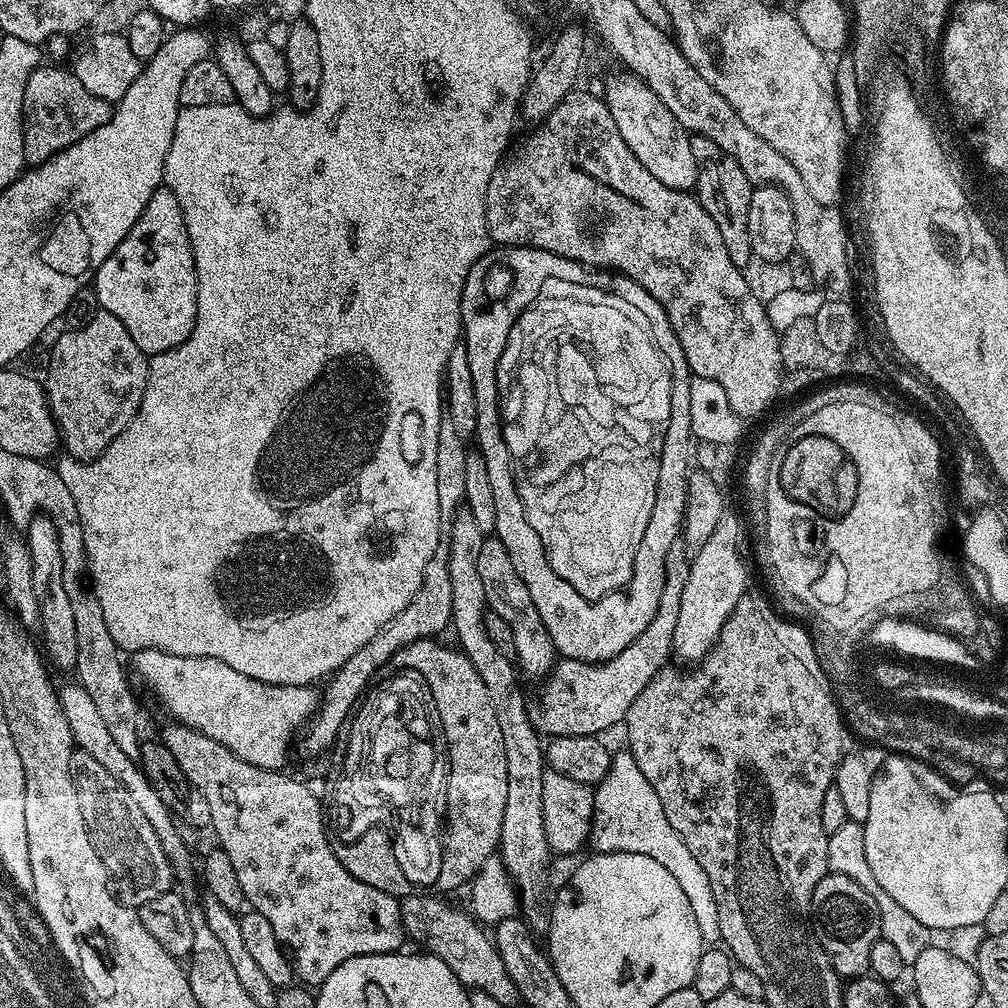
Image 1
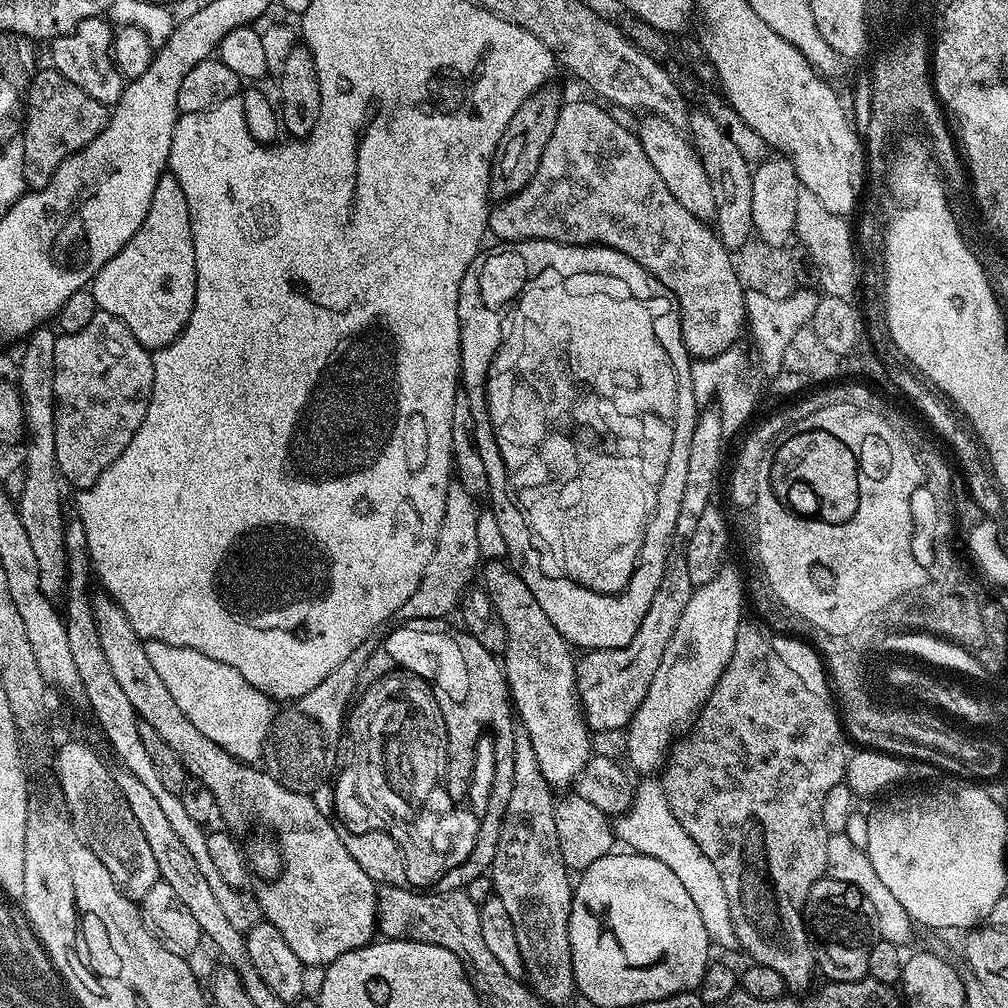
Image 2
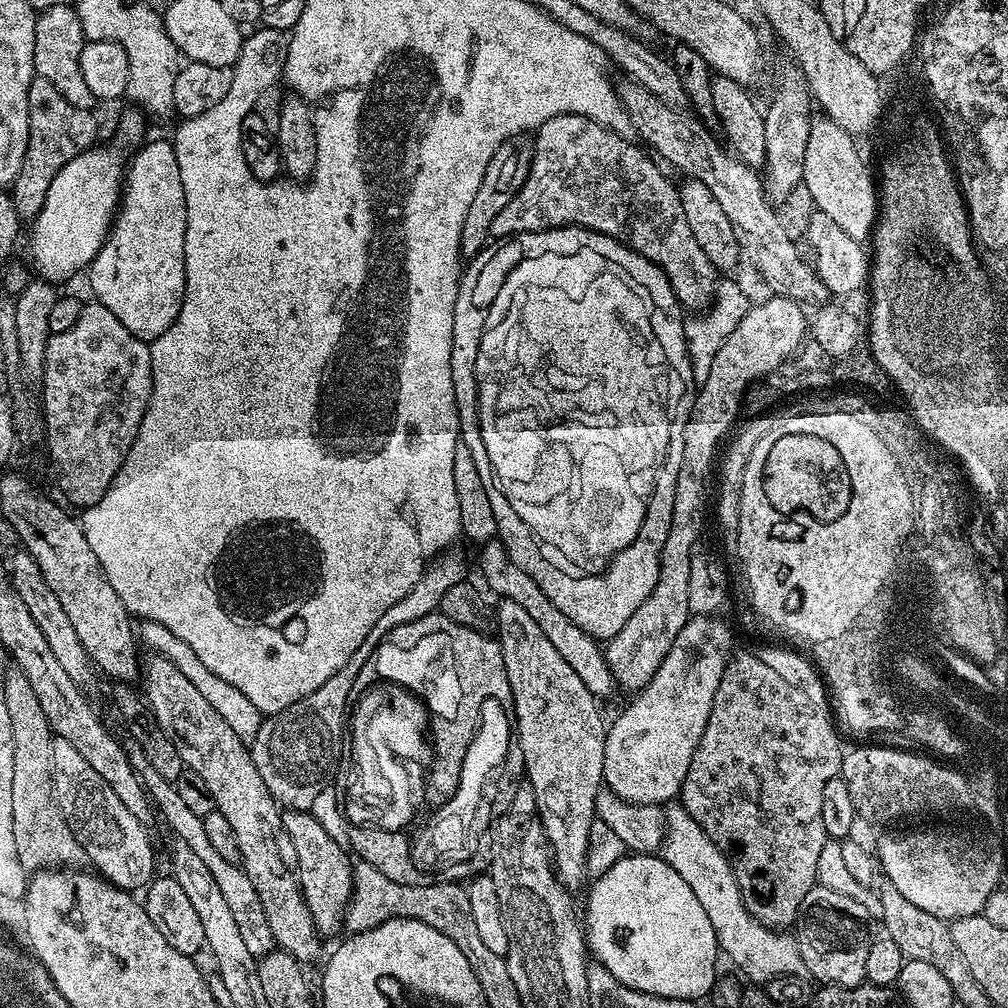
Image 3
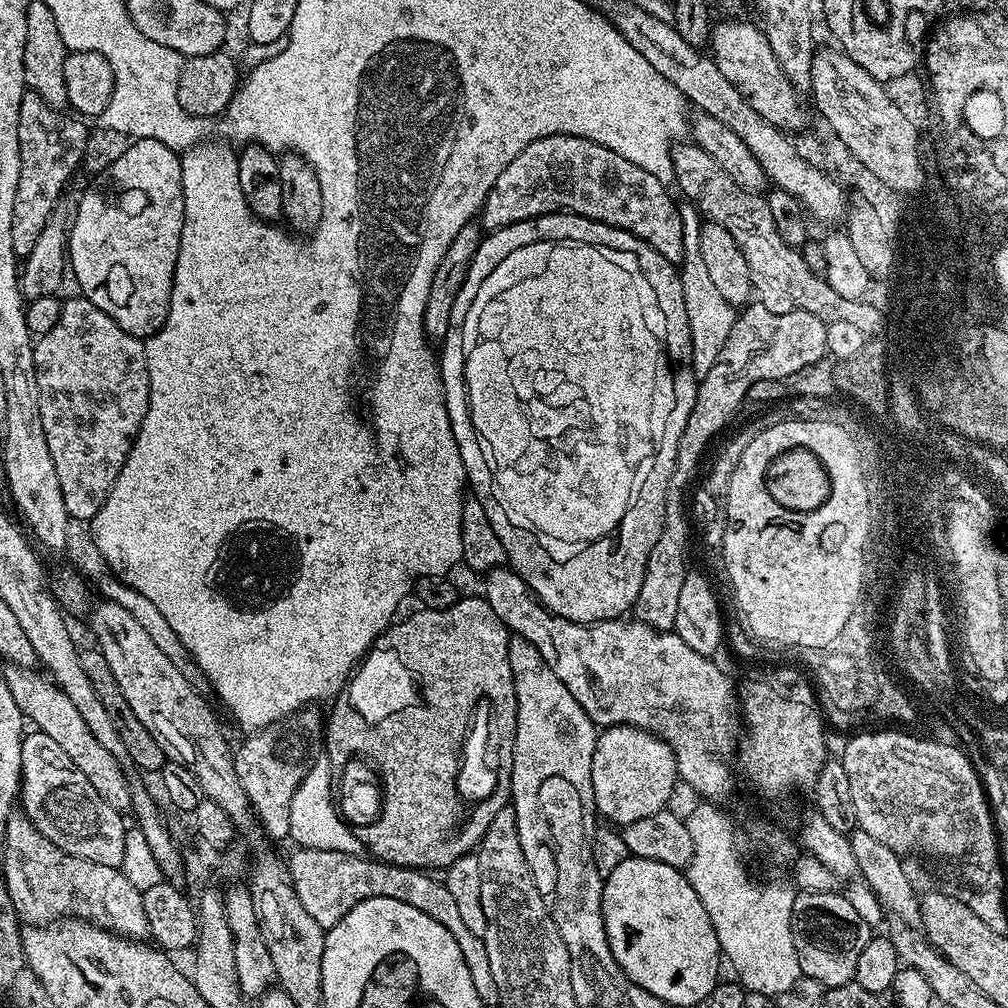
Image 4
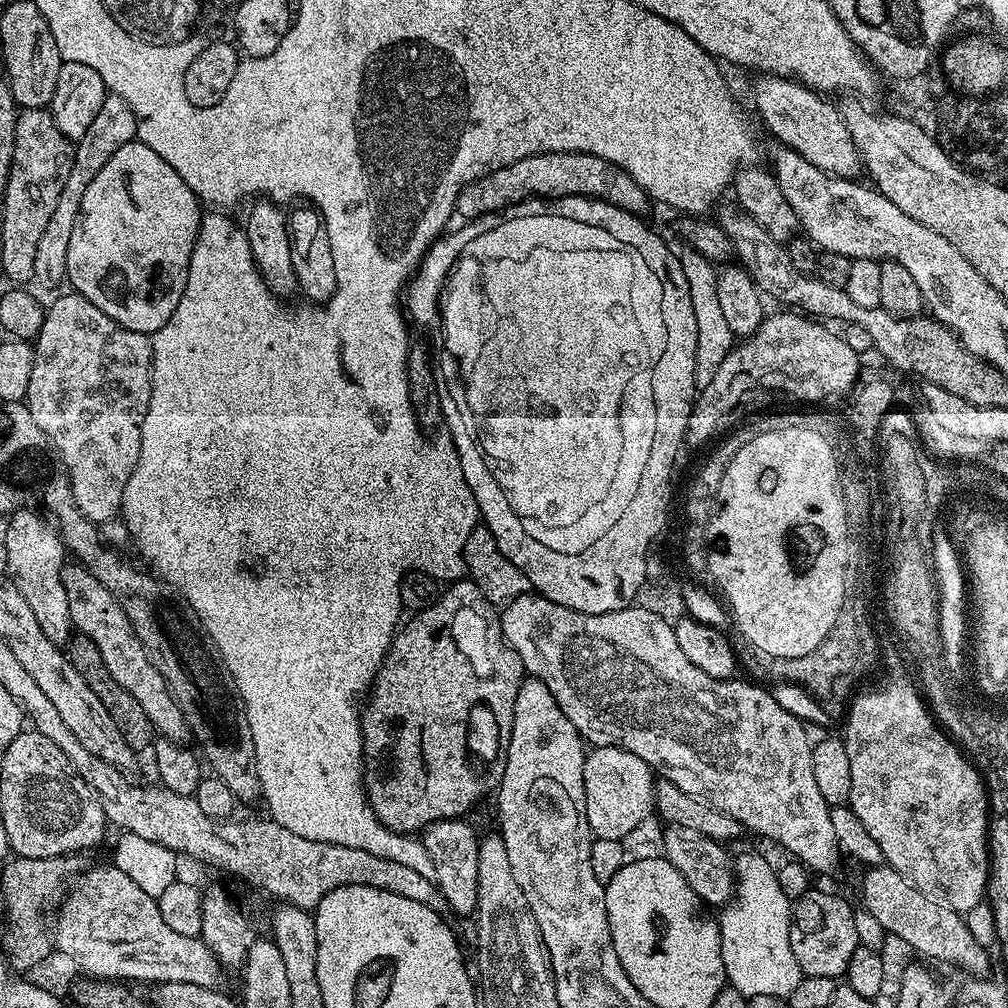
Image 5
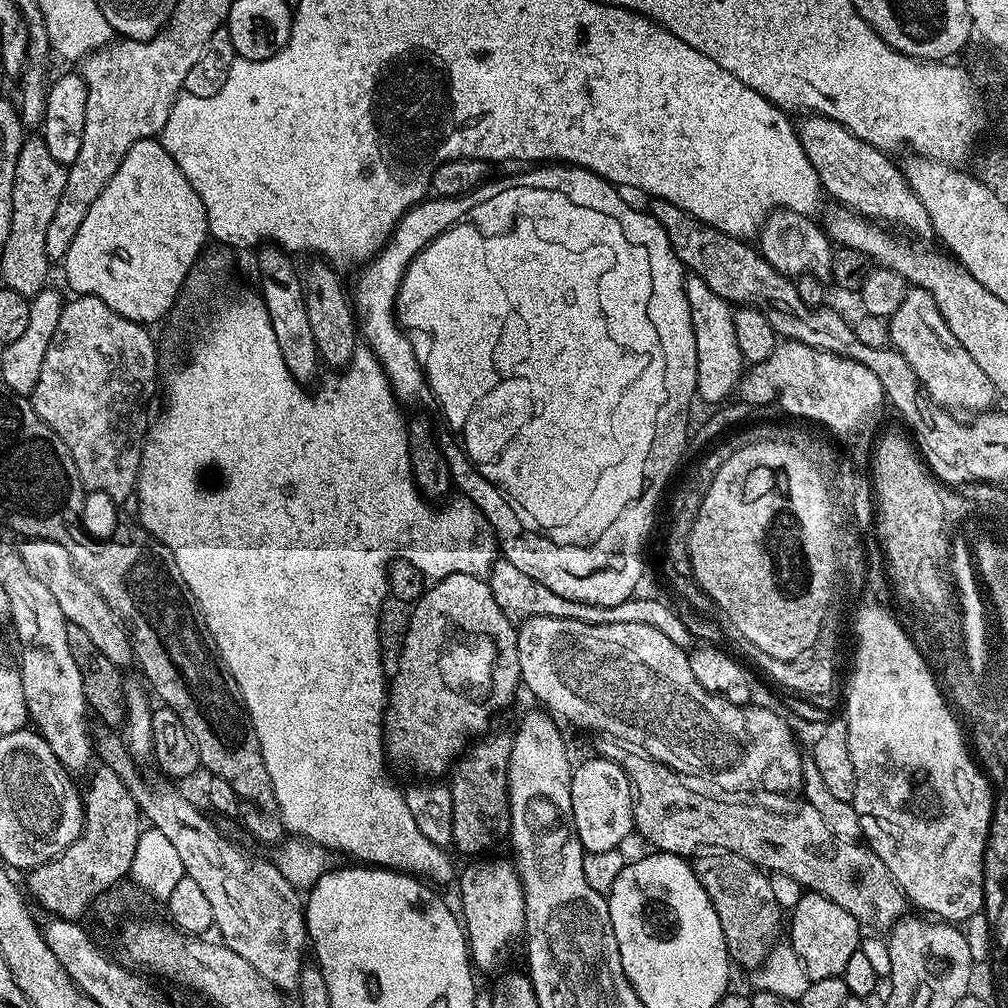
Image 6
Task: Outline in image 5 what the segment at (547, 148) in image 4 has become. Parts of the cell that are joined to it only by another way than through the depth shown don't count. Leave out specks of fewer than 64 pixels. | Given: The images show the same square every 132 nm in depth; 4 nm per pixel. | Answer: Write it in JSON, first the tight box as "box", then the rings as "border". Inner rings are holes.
{"box":[455,152,650,222],"border":[[[543,152],[530,158],[522,158],[510,166],[502,166],[502,170],[489,171],[473,184],[467,184],[456,199],[455,215],[465,216],[466,219],[476,222],[503,209],[519,205],[519,200],[540,198],[536,196],[590,196],[607,200],[609,204],[637,214],[644,214],[650,207],[644,188],[638,186],[638,182],[634,182],[634,178],[630,178],[630,174],[626,174],[623,168],[614,166],[594,154]]]}

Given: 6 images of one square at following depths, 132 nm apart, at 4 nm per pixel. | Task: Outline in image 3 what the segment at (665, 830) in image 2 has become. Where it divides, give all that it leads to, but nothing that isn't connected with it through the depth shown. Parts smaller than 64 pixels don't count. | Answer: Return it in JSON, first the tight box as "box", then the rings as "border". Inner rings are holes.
{"box":[662,802,804,982],"border":[[[679,802],[669,803],[664,808],[664,822],[666,831],[662,845],[662,858],[671,868],[678,870],[678,874],[682,874],[682,878],[686,878],[690,890],[694,890],[694,895],[698,897],[698,902],[702,902],[702,910],[706,910],[706,918],[710,918],[710,926],[714,926],[714,934],[716,935],[719,951],[723,955],[725,952],[741,968],[739,971],[745,977],[748,975],[752,979],[749,981],[752,982],[763,982],[774,976],[803,973],[804,963],[798,954],[795,935],[777,934],[773,929],[765,928],[763,924],[759,924],[749,914],[742,902],[742,894],[738,890],[738,882],[736,881],[735,874],[732,872],[732,865],[728,863],[728,857],[709,838],[706,830],[702,830],[700,823],[687,812],[683,804]]]}

